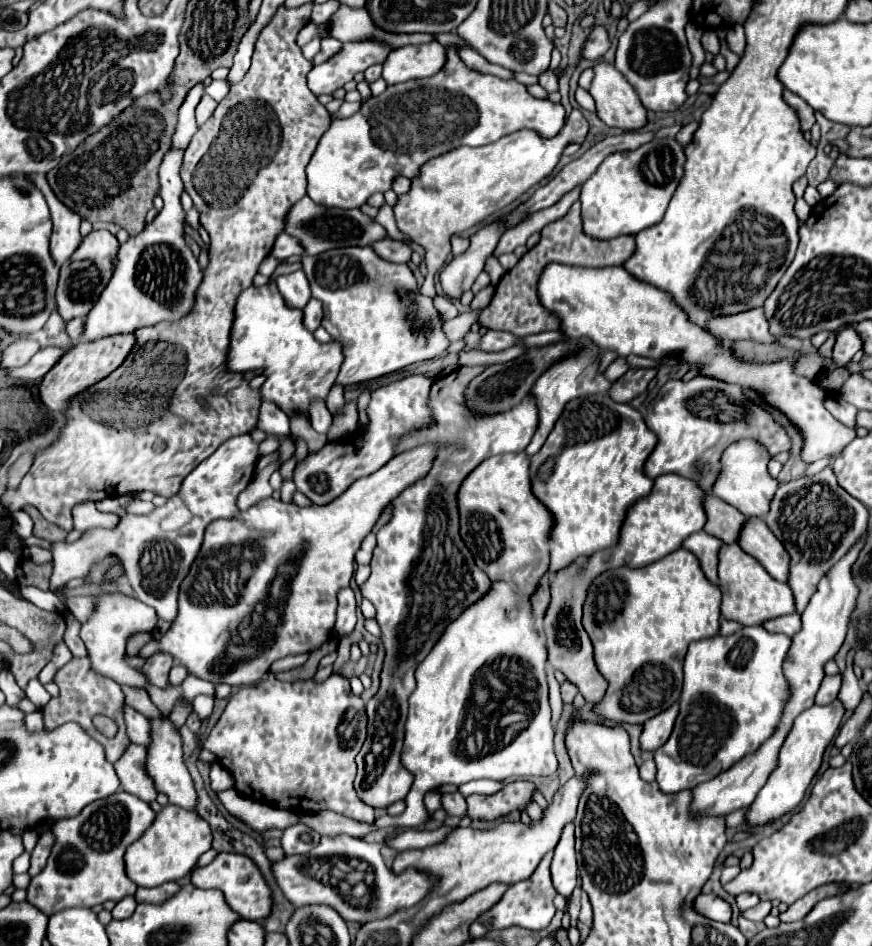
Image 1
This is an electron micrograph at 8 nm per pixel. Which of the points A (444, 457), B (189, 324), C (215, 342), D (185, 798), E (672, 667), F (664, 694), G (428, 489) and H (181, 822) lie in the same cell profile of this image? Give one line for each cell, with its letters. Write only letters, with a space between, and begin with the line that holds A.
A G
B C
D
E F
H

